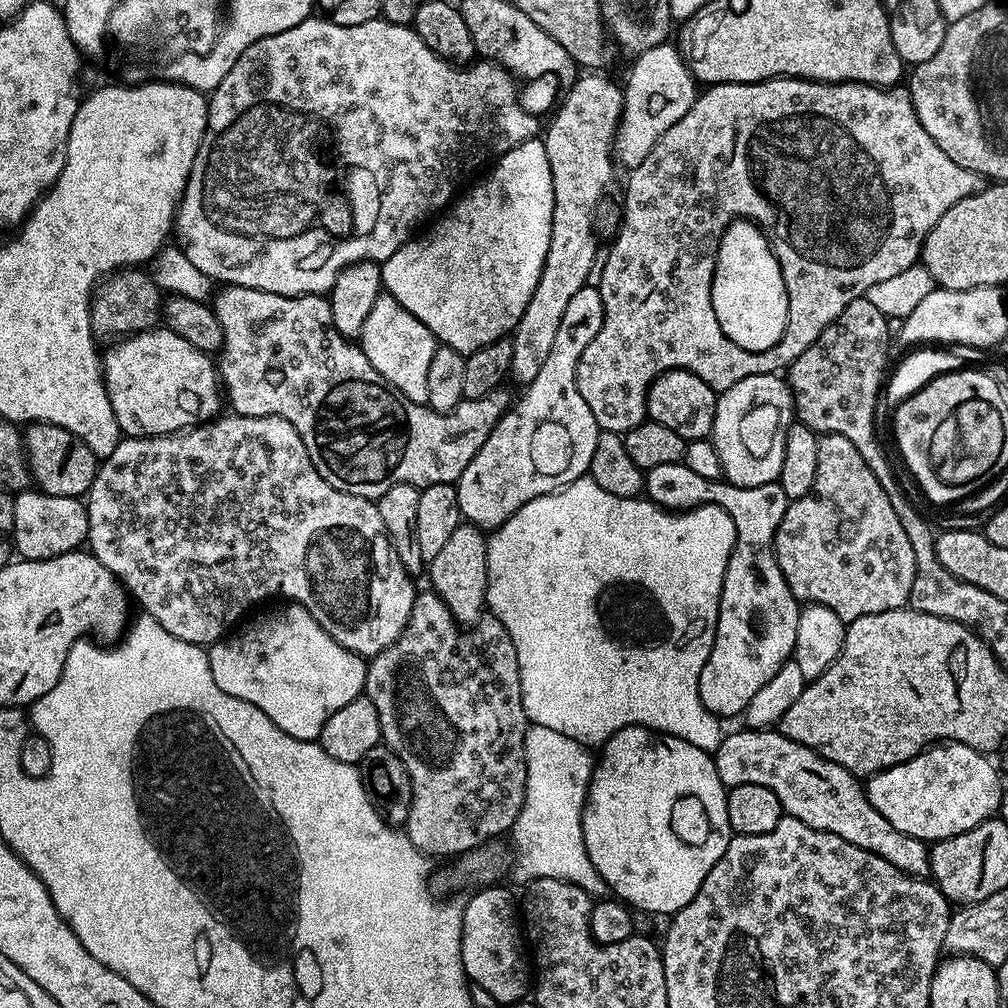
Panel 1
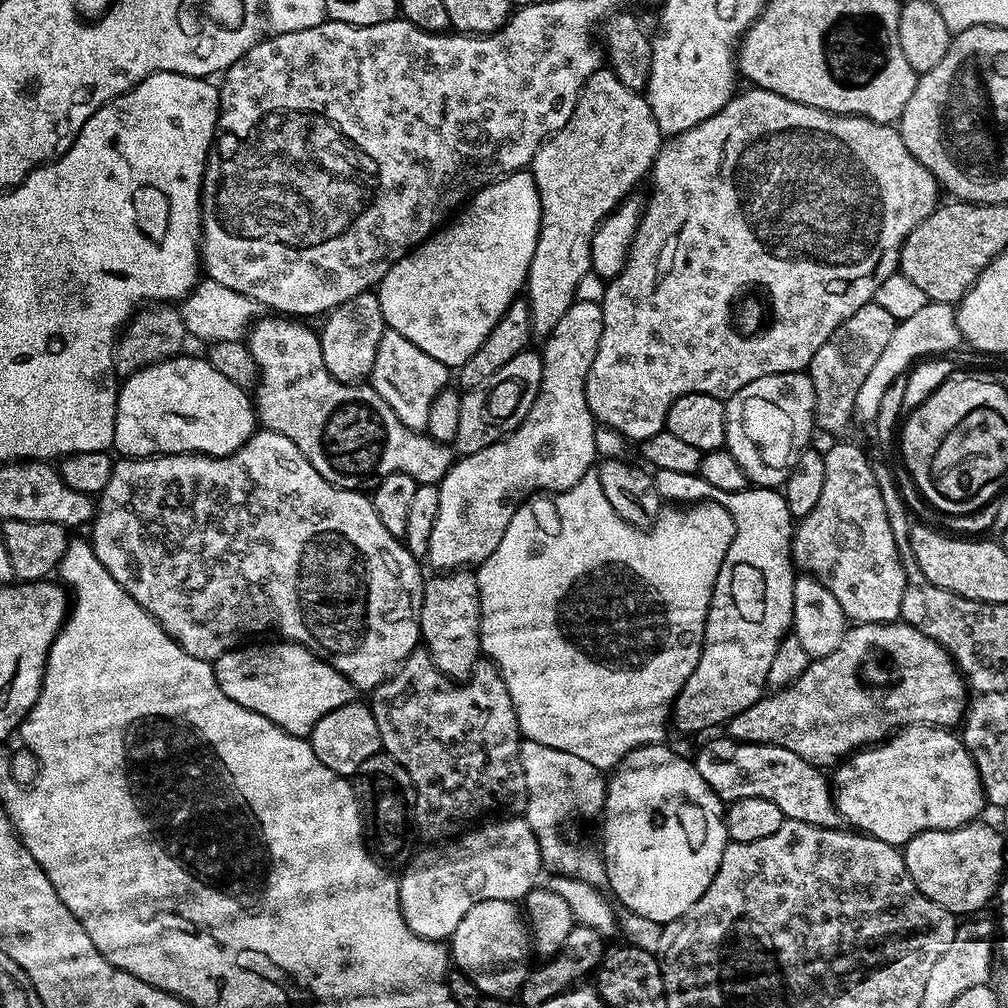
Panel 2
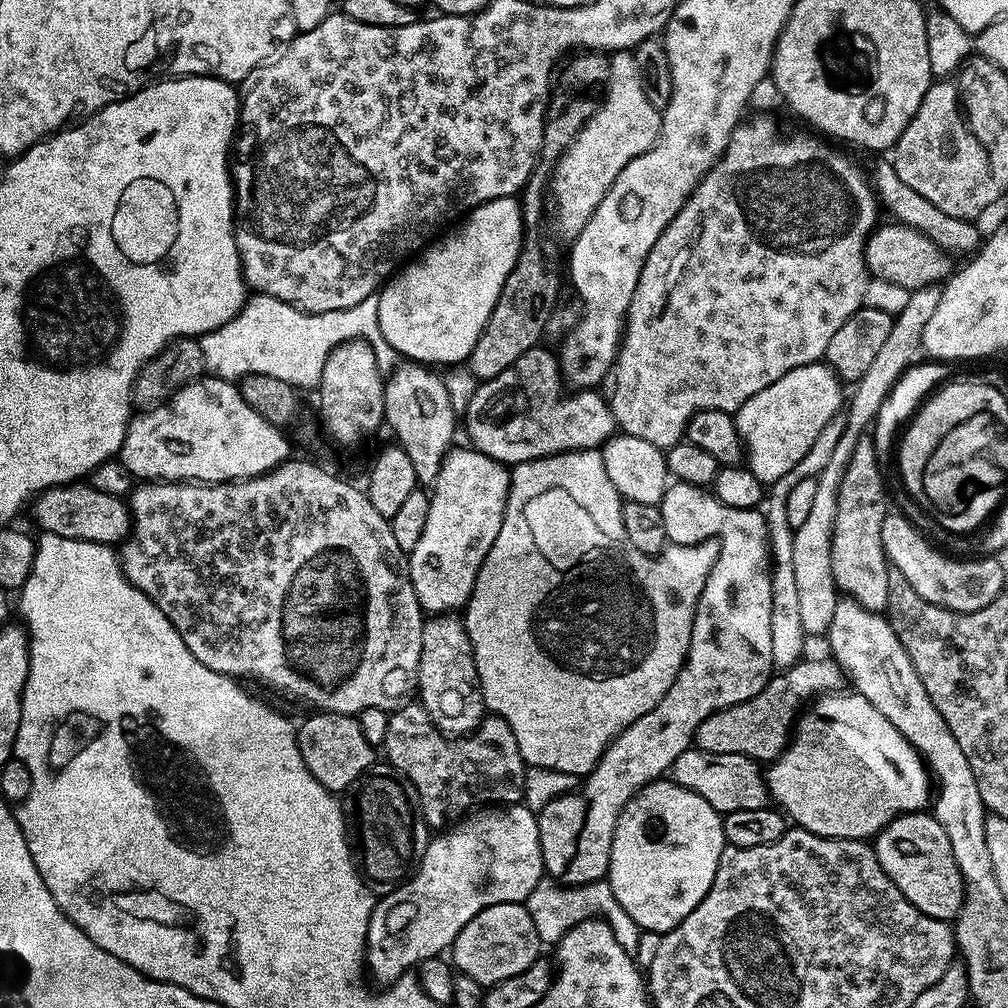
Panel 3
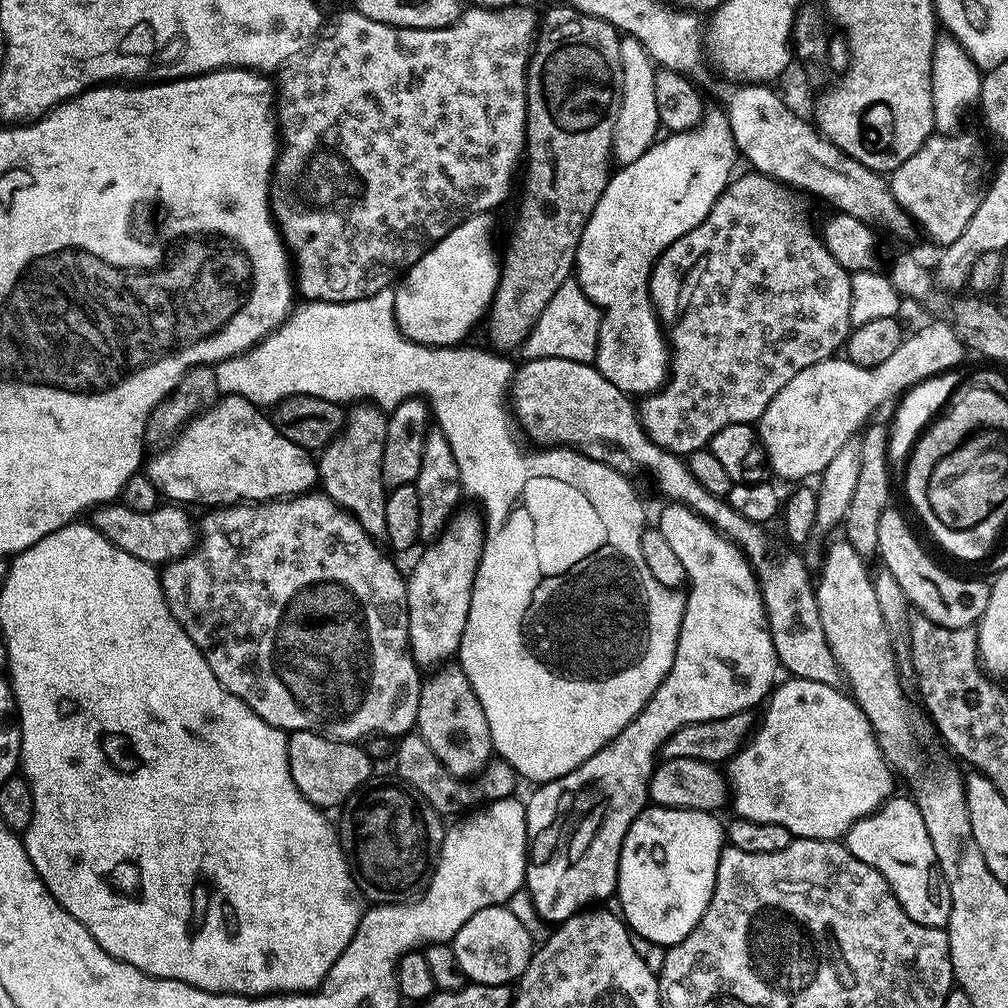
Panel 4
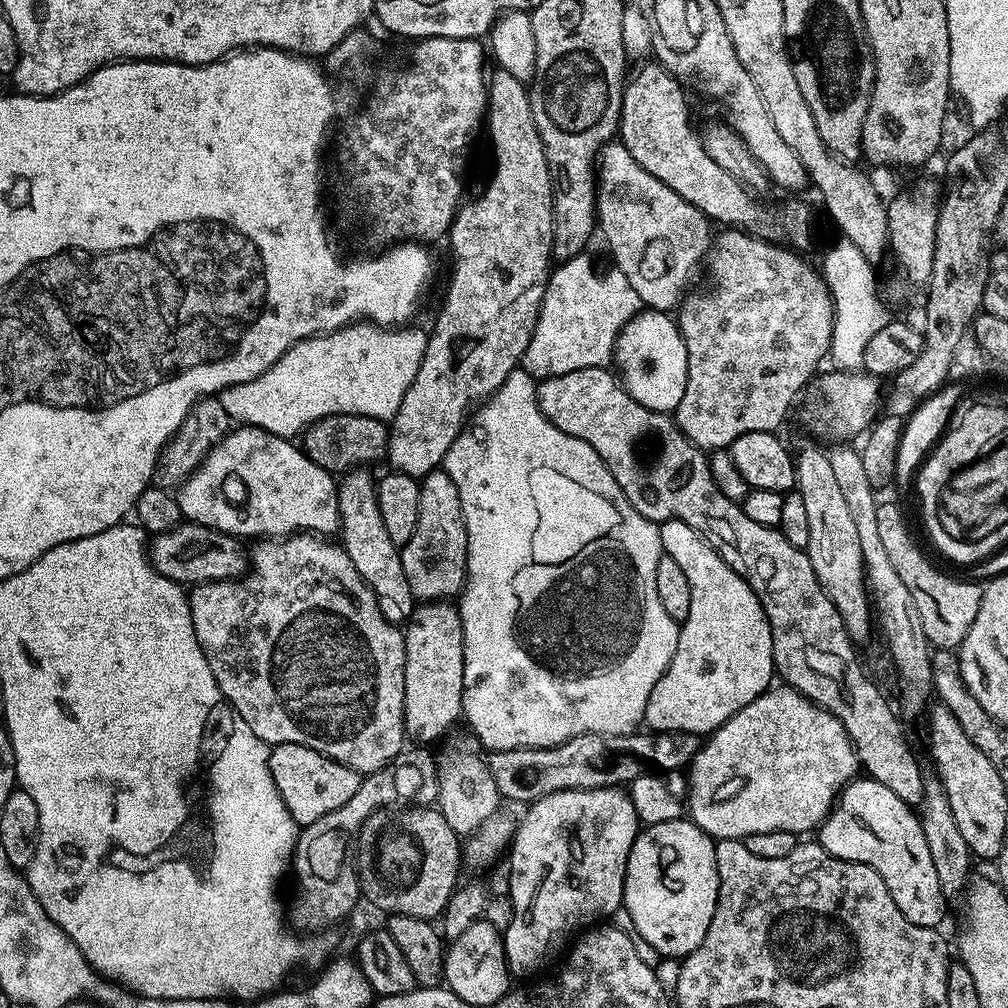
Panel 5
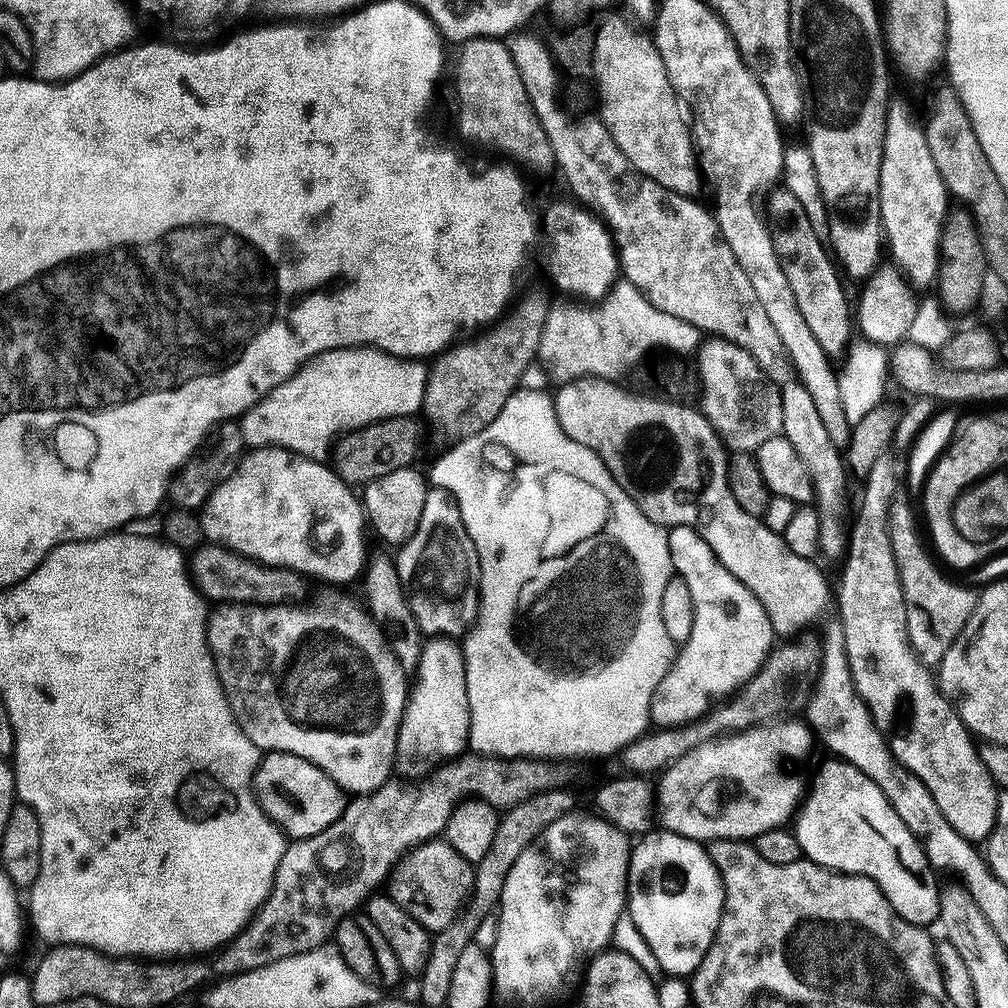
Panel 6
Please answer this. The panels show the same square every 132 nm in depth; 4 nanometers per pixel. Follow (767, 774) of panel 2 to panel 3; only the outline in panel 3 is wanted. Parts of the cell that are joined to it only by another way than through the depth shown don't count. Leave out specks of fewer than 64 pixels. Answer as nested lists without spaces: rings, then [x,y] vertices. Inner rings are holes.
[[[695,746],[687,748],[672,763],[670,779],[686,790],[694,790],[714,810],[727,814],[734,810],[758,810],[769,807],[770,797],[765,773],[757,761],[742,754],[710,754]]]

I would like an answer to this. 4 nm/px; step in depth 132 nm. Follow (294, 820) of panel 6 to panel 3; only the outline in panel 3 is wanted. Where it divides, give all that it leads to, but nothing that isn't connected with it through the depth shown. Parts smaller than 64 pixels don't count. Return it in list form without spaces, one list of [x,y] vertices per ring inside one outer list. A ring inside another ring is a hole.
[[[321,711],[312,715],[316,716],[310,717],[301,728],[299,725],[295,729],[302,762],[306,762],[310,774],[314,774],[322,787],[333,794],[343,793],[373,767],[372,744],[356,716]]]

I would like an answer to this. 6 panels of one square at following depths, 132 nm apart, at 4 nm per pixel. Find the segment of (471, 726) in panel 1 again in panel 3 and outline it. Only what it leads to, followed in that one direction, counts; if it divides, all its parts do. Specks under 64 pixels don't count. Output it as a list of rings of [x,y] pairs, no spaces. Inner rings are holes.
[[[404,702],[391,713],[388,725],[384,728],[384,752],[393,769],[409,780],[420,799],[420,809],[429,829],[444,830],[464,819],[473,810],[485,806],[507,806],[519,804],[524,799],[524,774],[526,765],[518,750],[514,732],[505,720],[495,714],[485,715],[480,725],[468,735],[459,738],[446,738],[439,732],[434,722],[426,714],[419,702]]]

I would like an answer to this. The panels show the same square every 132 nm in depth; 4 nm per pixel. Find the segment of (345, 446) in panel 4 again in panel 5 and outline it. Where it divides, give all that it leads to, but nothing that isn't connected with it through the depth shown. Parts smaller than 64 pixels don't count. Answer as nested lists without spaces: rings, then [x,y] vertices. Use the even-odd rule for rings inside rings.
[[[357,466],[339,477],[336,490],[340,511],[338,536],[350,562],[354,562],[354,570],[362,574],[362,578],[379,600],[384,617],[392,624],[400,626],[413,619],[414,597],[410,582],[406,582],[406,570],[402,570],[400,548],[390,539],[386,525],[382,522],[382,510],[378,510],[377,477],[368,472],[371,471],[367,467]]]

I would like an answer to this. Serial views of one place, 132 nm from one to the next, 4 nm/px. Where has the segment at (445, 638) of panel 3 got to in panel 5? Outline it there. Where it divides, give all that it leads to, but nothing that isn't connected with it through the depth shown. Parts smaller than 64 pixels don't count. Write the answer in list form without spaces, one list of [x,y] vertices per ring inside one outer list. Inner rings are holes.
[[[453,731],[443,737],[439,745],[440,752],[438,751],[436,756],[438,774],[436,804],[442,818],[446,818],[447,824],[450,825],[450,830],[454,830],[461,838],[470,838],[479,828],[484,827],[484,823],[491,816],[501,811],[502,797],[490,774],[490,766],[480,739],[472,735],[471,731],[460,731]]]

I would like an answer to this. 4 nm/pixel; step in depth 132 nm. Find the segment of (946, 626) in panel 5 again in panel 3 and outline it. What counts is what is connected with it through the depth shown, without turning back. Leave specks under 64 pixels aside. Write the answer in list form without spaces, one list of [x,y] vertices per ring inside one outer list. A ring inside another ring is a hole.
[[[889,514],[882,522],[882,544],[892,568],[906,574],[906,582],[926,598],[943,608],[955,612],[973,612],[990,606],[1005,591],[1004,568],[996,558],[982,560],[955,560],[952,556],[943,556],[936,548],[924,541],[924,536],[904,516]]]

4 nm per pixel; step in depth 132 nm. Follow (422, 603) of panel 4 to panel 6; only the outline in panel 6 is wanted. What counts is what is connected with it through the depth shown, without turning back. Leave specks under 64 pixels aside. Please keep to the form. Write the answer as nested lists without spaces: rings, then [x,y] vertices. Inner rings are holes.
[[[432,640],[421,650],[414,675],[416,682],[411,683],[396,739],[394,768],[404,776],[427,777],[468,748],[470,702],[466,694],[466,666],[461,647],[452,644],[455,643]]]

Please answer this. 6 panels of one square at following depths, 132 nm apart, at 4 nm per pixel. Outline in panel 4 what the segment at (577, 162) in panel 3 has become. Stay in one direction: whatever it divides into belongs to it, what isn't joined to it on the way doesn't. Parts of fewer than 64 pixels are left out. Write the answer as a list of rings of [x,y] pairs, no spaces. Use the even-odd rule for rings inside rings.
[[[621,35],[620,61],[622,62],[624,97],[620,99],[618,122],[614,126],[612,160],[617,165],[623,166],[634,162],[634,158],[642,158],[642,154],[646,154],[646,150],[656,143],[661,127],[658,118],[658,98],[654,98],[657,65],[648,55],[643,42],[633,36]]]

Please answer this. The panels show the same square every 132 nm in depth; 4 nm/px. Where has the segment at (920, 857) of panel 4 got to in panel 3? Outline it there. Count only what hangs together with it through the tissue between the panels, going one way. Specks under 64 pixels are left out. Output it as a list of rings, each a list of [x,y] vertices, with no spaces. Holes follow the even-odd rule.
[[[924,810],[907,812],[905,816],[890,821],[882,831],[876,833],[874,847],[880,869],[890,877],[894,886],[898,886],[898,890],[902,890],[902,894],[910,903],[918,906],[918,910],[922,910],[922,914],[930,914],[930,918],[939,920],[955,921],[964,901],[964,879],[958,870],[958,862],[954,860],[954,850],[950,848],[950,838],[946,836],[946,830],[942,830],[935,815]]]

